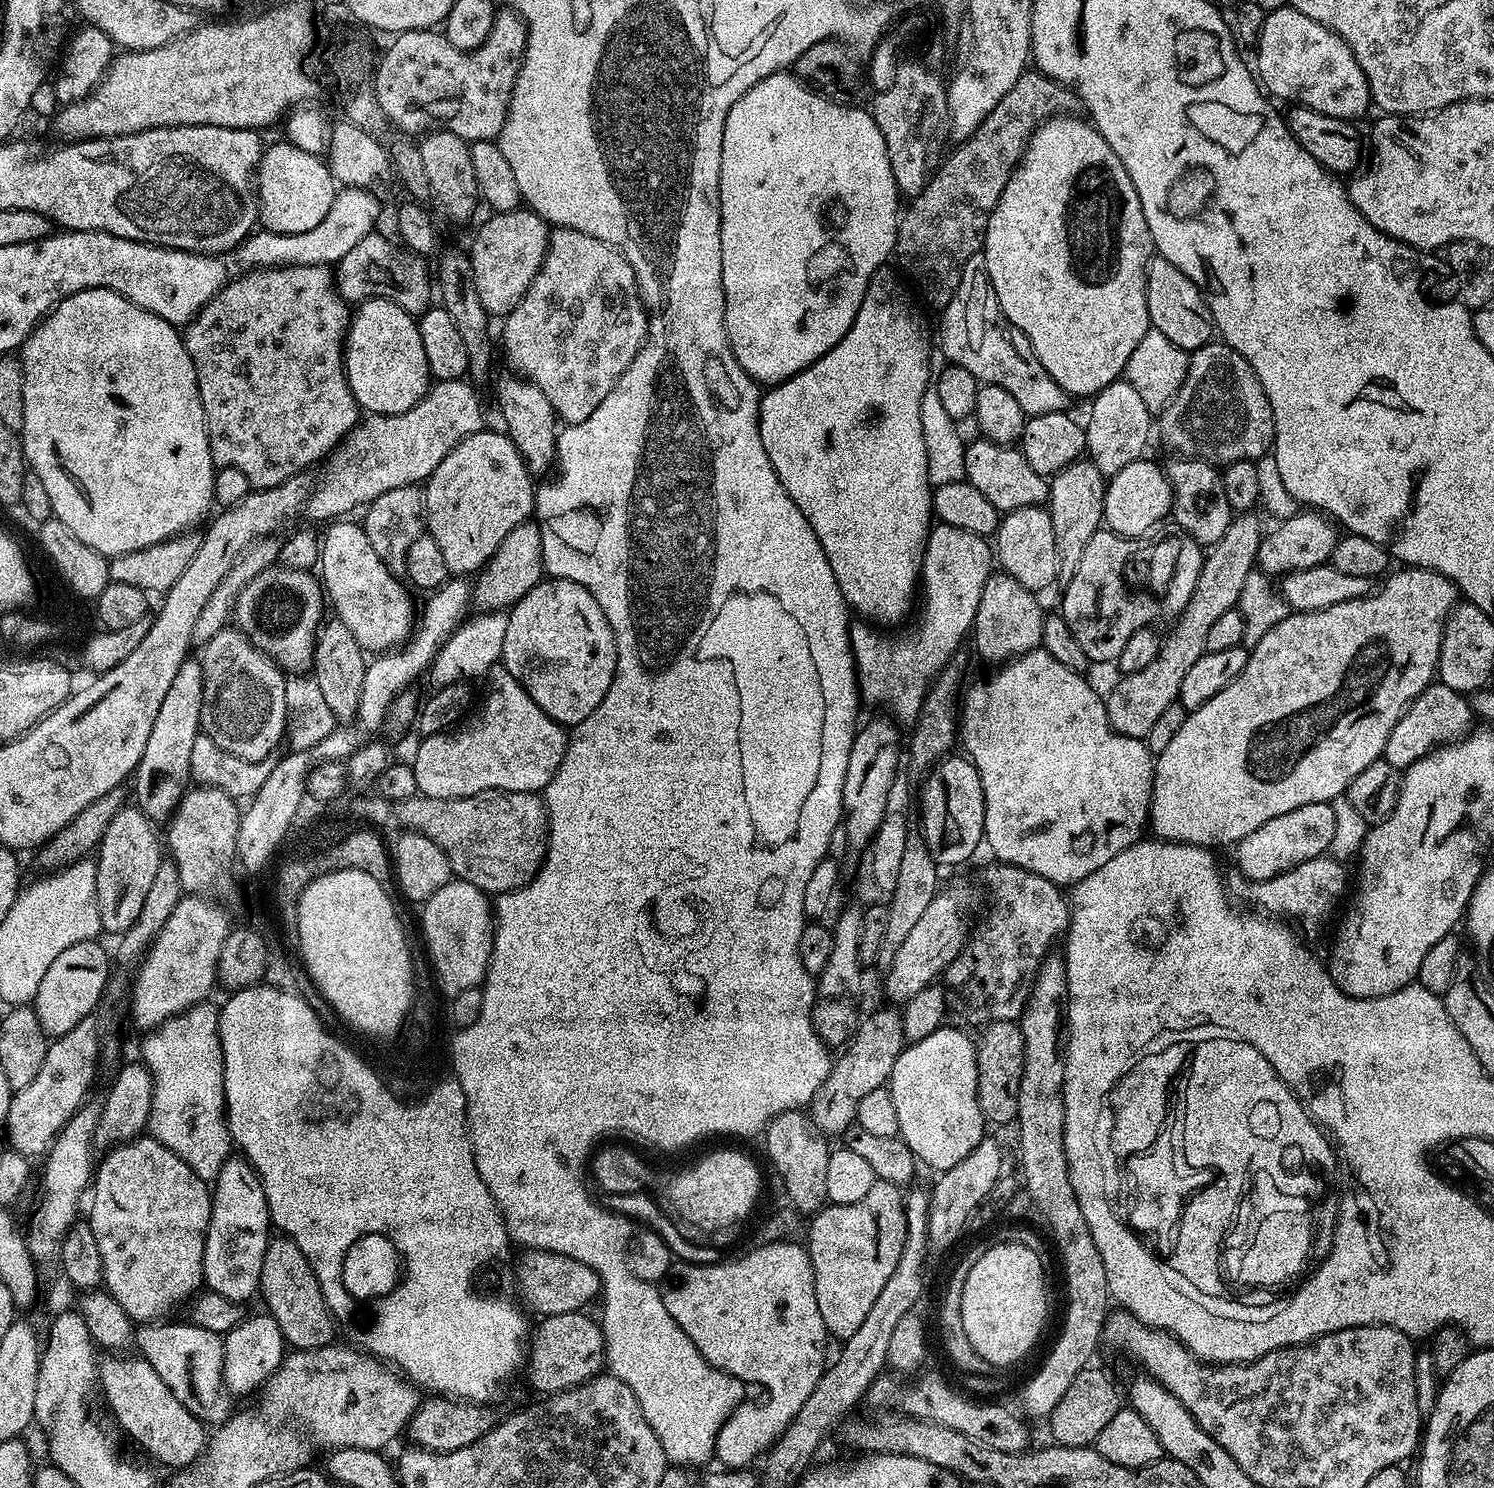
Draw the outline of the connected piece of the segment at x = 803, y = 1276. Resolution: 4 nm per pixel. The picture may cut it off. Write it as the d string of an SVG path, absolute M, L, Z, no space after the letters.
M793 1242L772 1243L753 1247L741 1260L732 1260L729 1264L673 1263L667 1275L663 1277L660 1293L670 1318L686 1330L686 1338L698 1346L698 1354L706 1358L710 1366L726 1374L736 1376L749 1385L761 1384L768 1391L768 1401L759 1408L756 1404L741 1402L736 1405L728 1421L716 1439L715 1459L721 1460L728 1470L744 1470L752 1459L763 1457L764 1453L779 1440L781 1434L790 1426L790 1422L806 1406L806 1398L818 1386L826 1367L824 1347L830 1343L826 1322L822 1322L822 1313L818 1310L818 1298L814 1290L814 1270L808 1257L807 1247L800 1248Z

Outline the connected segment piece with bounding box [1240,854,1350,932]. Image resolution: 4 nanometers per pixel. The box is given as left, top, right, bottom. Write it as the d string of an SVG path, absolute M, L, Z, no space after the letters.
M1325 854L1313 860L1302 862L1269 880L1253 880L1241 883L1240 896L1252 904L1257 904L1257 906L1252 905L1257 909L1265 908L1265 910L1260 910L1273 917L1287 918L1289 921L1300 920L1301 926L1306 931L1320 932L1331 922L1332 911L1339 906L1344 891L1346 891L1345 896L1349 891L1350 876L1348 880L1344 868L1345 865L1341 861Z

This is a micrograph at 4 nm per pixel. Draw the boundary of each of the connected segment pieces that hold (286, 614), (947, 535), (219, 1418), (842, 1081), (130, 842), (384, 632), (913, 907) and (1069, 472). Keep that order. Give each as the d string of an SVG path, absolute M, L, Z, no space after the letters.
M283 566L263 568L241 590L236 603L234 624L246 634L246 638L250 638L255 648L276 661L285 673L300 672L303 668L312 668L316 634L325 619L323 603L325 601L317 577L311 571L303 572Z
M941 522L929 531L928 544L924 547L924 561L920 567L919 587L922 589L922 600L924 596L924 605L920 608L920 621L916 628L910 629L905 636L891 636L888 633L891 631L881 630L868 622L856 622L860 624L853 623L849 627L848 637L856 663L856 686L865 705L877 704L878 707L885 708L889 712L885 713L897 725L915 724L932 681L948 665L949 660L957 655L961 649L960 643L969 637L972 623L978 614L978 598L982 598L982 586L986 586L993 571L994 548L985 537Z
M144 1322L135 1329L134 1344L137 1349L140 1347L139 1355L146 1362L150 1362L150 1366L154 1366L155 1372L158 1373L158 1378L162 1378L162 1382L166 1382L166 1386L170 1386L170 1394L174 1394L174 1398L178 1398L178 1402L182 1402L189 1408L201 1422L208 1426L223 1424L234 1410L231 1393L224 1386L223 1335L187 1322L181 1322L181 1324L164 1323L168 1322Z
M887 1007L861 1019L856 1026L856 1033L835 1057L830 1074L826 1074L826 1082L822 1082L822 1086L818 1086L818 1090L812 1095L810 1119L817 1132L829 1137L839 1137L854 1123L858 1102L865 1094L870 1094L870 1090L878 1090L889 1083L894 1062L904 1051L906 1041L901 1013L895 1007Z
M125 806L110 818L106 834L98 845L96 862L96 901L100 915L100 927L105 933L119 934L130 930L138 922L138 914L146 903L146 893L158 874L162 859L162 840L156 837L153 821L135 806Z
M348 518L337 519L325 527L328 529L324 536L322 532L318 576L327 599L330 604L332 599L336 607L335 615L346 622L346 630L354 634L365 653L383 654L399 648L411 636L418 619L418 608L412 605L413 593L406 587L405 581L401 577L400 581L396 577L399 575L386 567L382 558L378 558L363 527L350 521Z
M918 834L909 835L898 869L898 879L894 882L894 890L890 893L889 900L892 901L887 901L886 904L888 910L886 934L882 934L882 946L878 946L878 954L874 961L875 967L887 970L891 966L894 962L894 954L898 954L898 946L902 946L902 941L910 935L910 929L916 925L918 918L922 918L926 906L934 902L936 893L941 887L940 876L936 872L939 872L938 865L934 862L930 850L926 850L924 839Z
M1087 458L1070 462L1061 472L1051 477L1046 507L1054 526L1054 546L1060 559L1058 580L1061 585L1068 584L1070 578L1074 578L1074 570L1078 570L1078 562L1082 562L1082 553L1086 551L1090 538L1101 531L1104 524L1105 487L1106 477Z

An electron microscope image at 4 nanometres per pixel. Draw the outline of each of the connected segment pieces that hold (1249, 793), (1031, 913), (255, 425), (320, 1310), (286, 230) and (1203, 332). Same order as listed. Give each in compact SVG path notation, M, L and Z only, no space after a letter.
M1404 566L1399 570L1401 572L1393 571L1383 581L1385 584L1381 586L1380 592L1373 591L1360 600L1342 602L1338 606L1330 606L1317 612L1293 611L1250 649L1246 666L1240 671L1238 678L1230 682L1230 686L1218 690L1218 694L1214 694L1210 702L1187 713L1181 729L1167 743L1166 750L1162 750L1154 760L1148 822L1151 835L1155 839L1170 840L1173 844L1193 844L1209 850L1217 850L1216 848L1222 847L1223 844L1235 846L1239 840L1246 838L1246 834L1258 830L1258 826L1270 822L1270 818L1286 814L1286 810L1298 810L1298 806L1314 802L1326 804L1335 800L1337 796L1345 795L1350 782L1354 782L1354 778L1358 778L1358 774L1362 774L1362 770L1366 770L1370 762L1383 757L1390 730L1394 730L1398 718L1402 718L1413 698L1420 696L1422 690L1426 690L1437 675L1444 623L1448 621L1448 615L1458 600L1456 585L1449 582L1445 576L1439 576L1437 572L1426 568L1411 566Z
M992 862L985 870L984 884L992 895L988 924L971 933L958 958L942 973L948 991L947 1007L979 1026L999 1020L1019 1021L1038 966L1050 954L1048 947L1070 927L1070 900L1060 893L1061 885L1030 870L999 862Z
M327 265L282 267L255 269L246 272L225 284L222 291L216 295L193 318L192 323L183 329L184 345L194 362L194 374L198 378L198 390L202 398L202 410L208 420L208 437L212 447L212 460L217 469L233 468L242 470L248 476L249 485L257 489L273 488L286 482L291 476L299 476L311 466L315 460L331 453L343 441L344 437L356 427L362 412L356 403L354 394L348 385L344 373L344 342L348 335L350 323L350 308L335 289L333 271Z
M273 1239L269 1243L264 1255L259 1295L261 1297L264 1295L264 1300L268 1303L267 1311L278 1322L285 1345L296 1350L324 1348L334 1340L332 1336L334 1317L326 1306L322 1290L314 1278L314 1270L310 1262L306 1262L302 1250L298 1250L293 1240L279 1239Z
M282 142L268 144L260 157L258 169L259 223L277 234L302 234L314 230L330 214L338 185L327 163L319 155L307 153L298 146Z
M1159 254L1153 255L1148 261L1148 273L1146 274L1146 306L1148 307L1148 322L1155 331L1166 334L1174 346L1178 346L1183 352L1193 353L1209 343L1214 336L1212 315L1208 309L1208 303L1204 301L1204 295L1174 266L1174 262L1166 262Z

